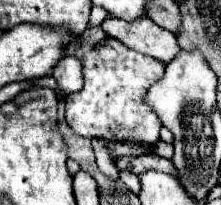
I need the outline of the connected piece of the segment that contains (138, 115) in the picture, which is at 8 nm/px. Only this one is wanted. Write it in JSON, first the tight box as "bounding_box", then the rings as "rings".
{"bounding_box":[66,38,164,146],"rings":[[[106,38],[82,58],[84,86],[66,96],[66,122],[80,136],[96,136],[112,142],[132,142],[154,146],[160,136],[162,122],[146,104],[148,88],[164,76],[164,64],[134,52],[120,40]]]}

